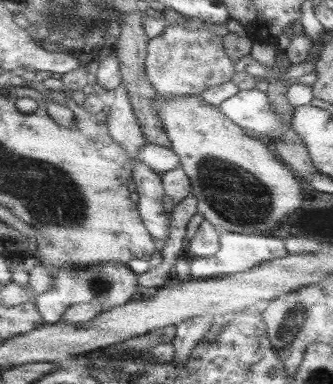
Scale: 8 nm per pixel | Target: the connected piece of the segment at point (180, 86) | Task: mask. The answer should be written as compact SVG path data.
M184 18L182 24L166 24L161 34L148 39L144 75L158 98L199 95L209 86L231 80L234 62L227 57L221 37L211 33L202 20Z

